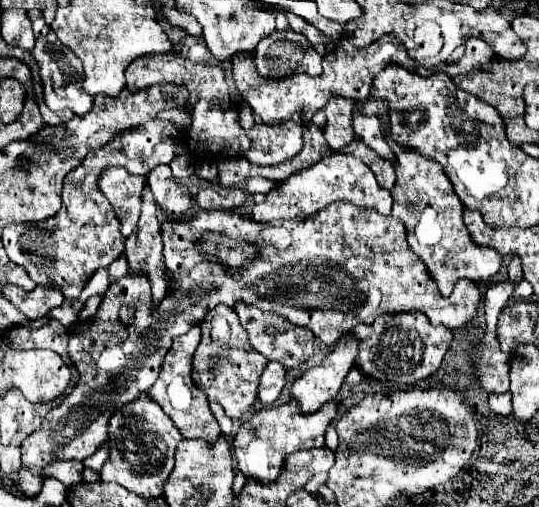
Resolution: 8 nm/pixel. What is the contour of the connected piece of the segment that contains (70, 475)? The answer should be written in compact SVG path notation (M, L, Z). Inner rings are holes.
M57 460L43 468L43 478L57 478L67 488L71 488L81 482L81 470L83 464L79 460Z

